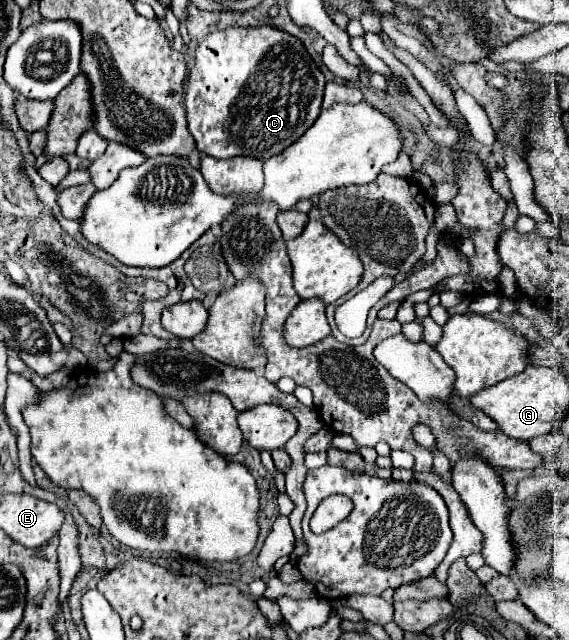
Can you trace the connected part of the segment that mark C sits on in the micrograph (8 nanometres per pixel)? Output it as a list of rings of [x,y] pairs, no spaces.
[[[270,24],[216,30],[208,34],[198,46],[194,68],[186,80],[184,106],[188,130],[202,154],[214,158],[252,156],[268,160],[296,142],[306,132],[306,128],[314,124],[320,114],[324,84],[324,74],[296,36]]]

